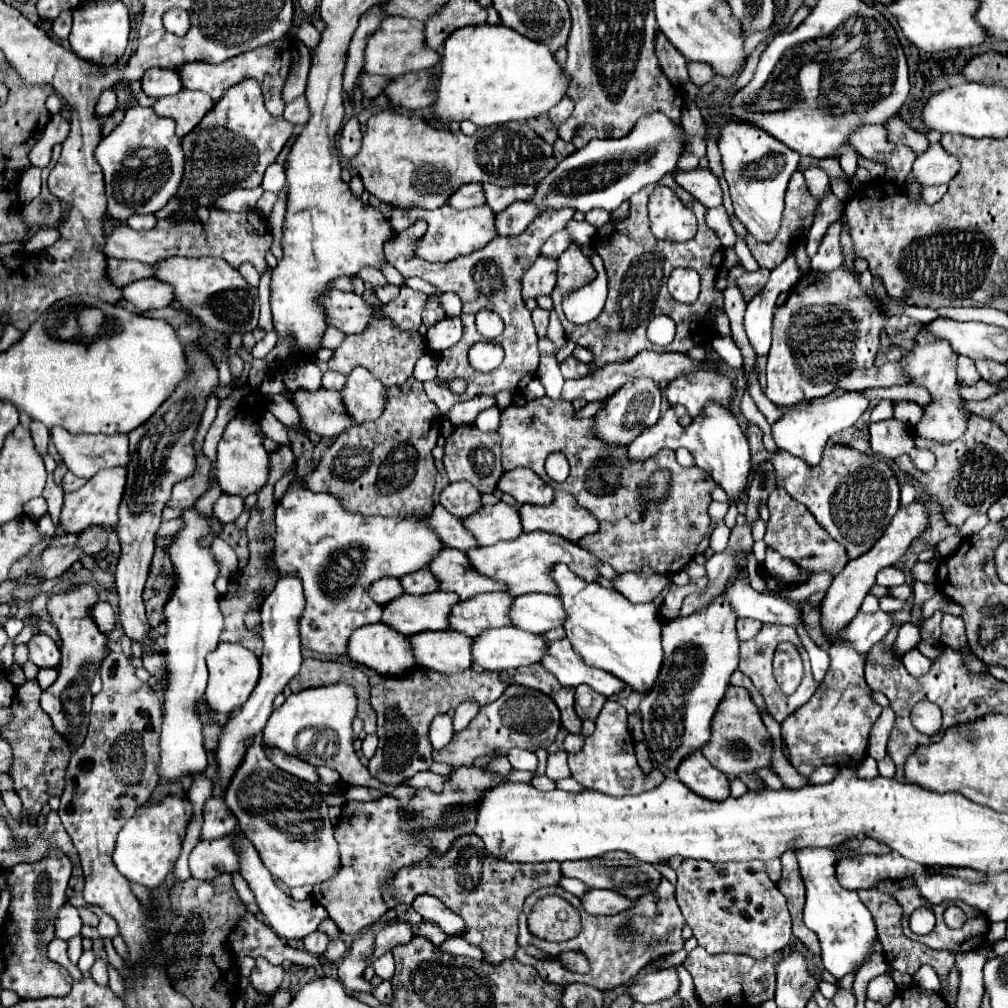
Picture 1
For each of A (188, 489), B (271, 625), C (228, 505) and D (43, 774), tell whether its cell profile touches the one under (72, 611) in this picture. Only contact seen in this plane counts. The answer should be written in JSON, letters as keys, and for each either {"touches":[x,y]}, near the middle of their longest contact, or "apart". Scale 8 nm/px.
{"A":"apart","B":"apart","C":"apart","D":{"touches":[52,724]}}

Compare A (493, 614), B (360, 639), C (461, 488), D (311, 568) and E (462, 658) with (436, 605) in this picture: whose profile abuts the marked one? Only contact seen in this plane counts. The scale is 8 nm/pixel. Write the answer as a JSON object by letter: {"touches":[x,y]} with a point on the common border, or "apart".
{"A":{"touches":[450,612]},"B":{"touches":[393,628]},"C":"apart","D":{"touches":[381,612]},"E":{"touches":[428,629]}}

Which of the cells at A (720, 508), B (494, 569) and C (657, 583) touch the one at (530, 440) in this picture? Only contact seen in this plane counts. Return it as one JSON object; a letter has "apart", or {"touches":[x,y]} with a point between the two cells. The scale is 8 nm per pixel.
{"A":{"touches":[708,513]},"B":{"touches":[587,551]},"C":{"touches":[649,568]}}

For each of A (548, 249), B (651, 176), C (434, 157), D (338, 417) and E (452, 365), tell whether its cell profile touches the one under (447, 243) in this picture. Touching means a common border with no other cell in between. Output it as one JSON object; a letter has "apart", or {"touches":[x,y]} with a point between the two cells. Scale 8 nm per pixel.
{"A":"apart","B":{"touches":[495,224]},"C":{"touches":[419,206]},"D":"apart","E":{"touches":[442,261]}}

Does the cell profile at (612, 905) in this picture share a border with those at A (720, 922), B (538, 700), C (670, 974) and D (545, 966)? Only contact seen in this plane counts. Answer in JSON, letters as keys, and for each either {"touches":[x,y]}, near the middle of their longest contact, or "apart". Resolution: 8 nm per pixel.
{"A":"apart","B":"apart","C":"apart","D":{"touches":[603,914]}}

